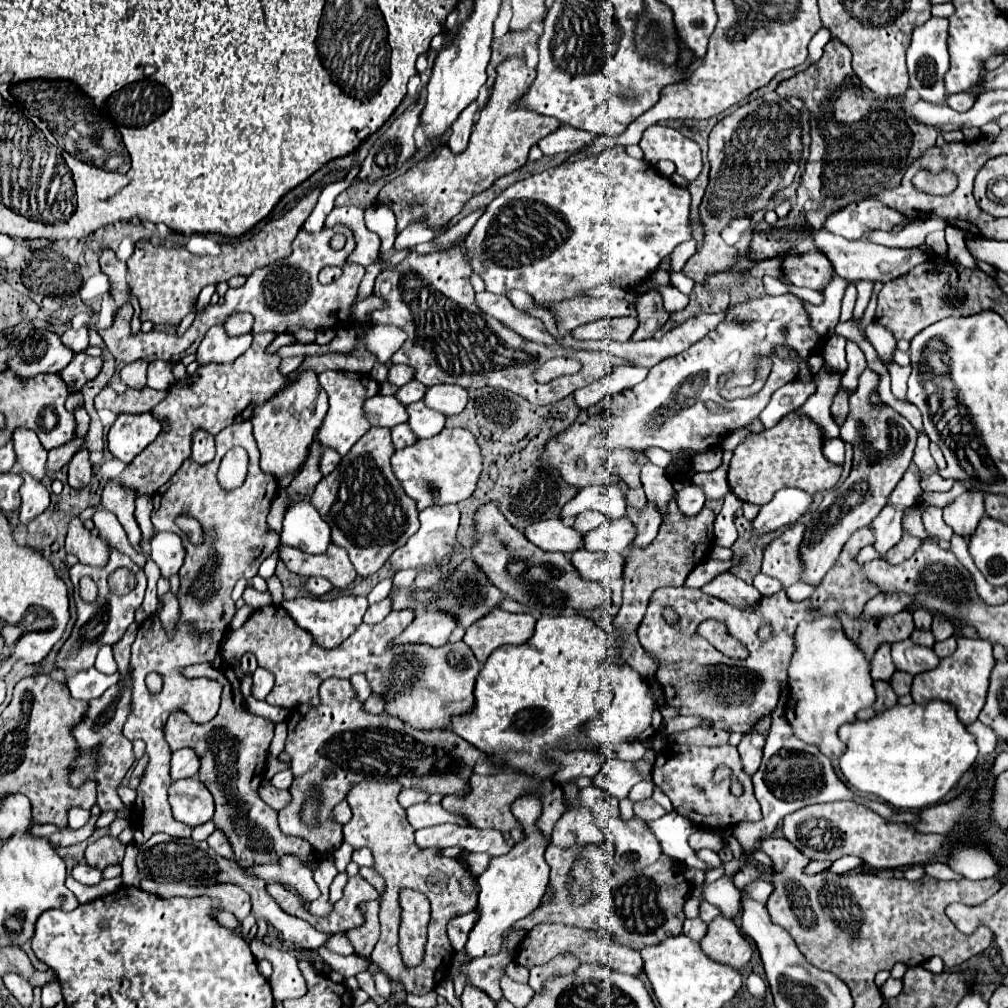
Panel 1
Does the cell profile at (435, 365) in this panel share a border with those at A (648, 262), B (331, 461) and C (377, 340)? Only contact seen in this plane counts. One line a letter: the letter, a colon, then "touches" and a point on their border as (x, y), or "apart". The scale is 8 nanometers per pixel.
A: touches (466, 259)
B: apart
C: touches (393, 326)

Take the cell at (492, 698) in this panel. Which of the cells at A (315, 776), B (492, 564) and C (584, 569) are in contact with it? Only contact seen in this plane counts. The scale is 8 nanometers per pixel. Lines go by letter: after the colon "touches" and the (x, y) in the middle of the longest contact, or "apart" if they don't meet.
A: touches (471, 744)
B: touches (558, 614)
C: apart

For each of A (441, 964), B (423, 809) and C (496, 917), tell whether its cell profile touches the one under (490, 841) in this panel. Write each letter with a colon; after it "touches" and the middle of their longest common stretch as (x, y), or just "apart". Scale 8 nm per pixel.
A: touches (419, 846)
B: touches (442, 823)
C: touches (502, 854)

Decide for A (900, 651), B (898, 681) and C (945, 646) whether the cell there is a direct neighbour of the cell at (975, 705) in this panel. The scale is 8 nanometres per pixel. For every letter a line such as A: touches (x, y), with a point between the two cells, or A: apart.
A: touches (928, 670)
B: touches (911, 684)
C: touches (954, 651)

